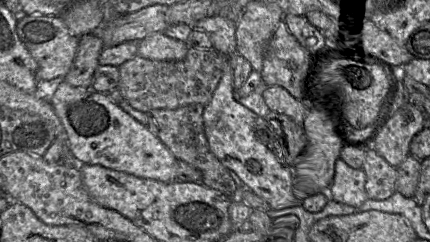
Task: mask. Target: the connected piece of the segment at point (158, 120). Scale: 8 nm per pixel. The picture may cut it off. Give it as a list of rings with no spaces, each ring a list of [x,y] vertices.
[[[193,103],[177,109],[154,109],[146,113],[147,128],[175,156],[202,172],[202,184],[226,195],[235,193],[237,186],[228,173],[228,169],[211,152],[204,131],[204,105]]]

